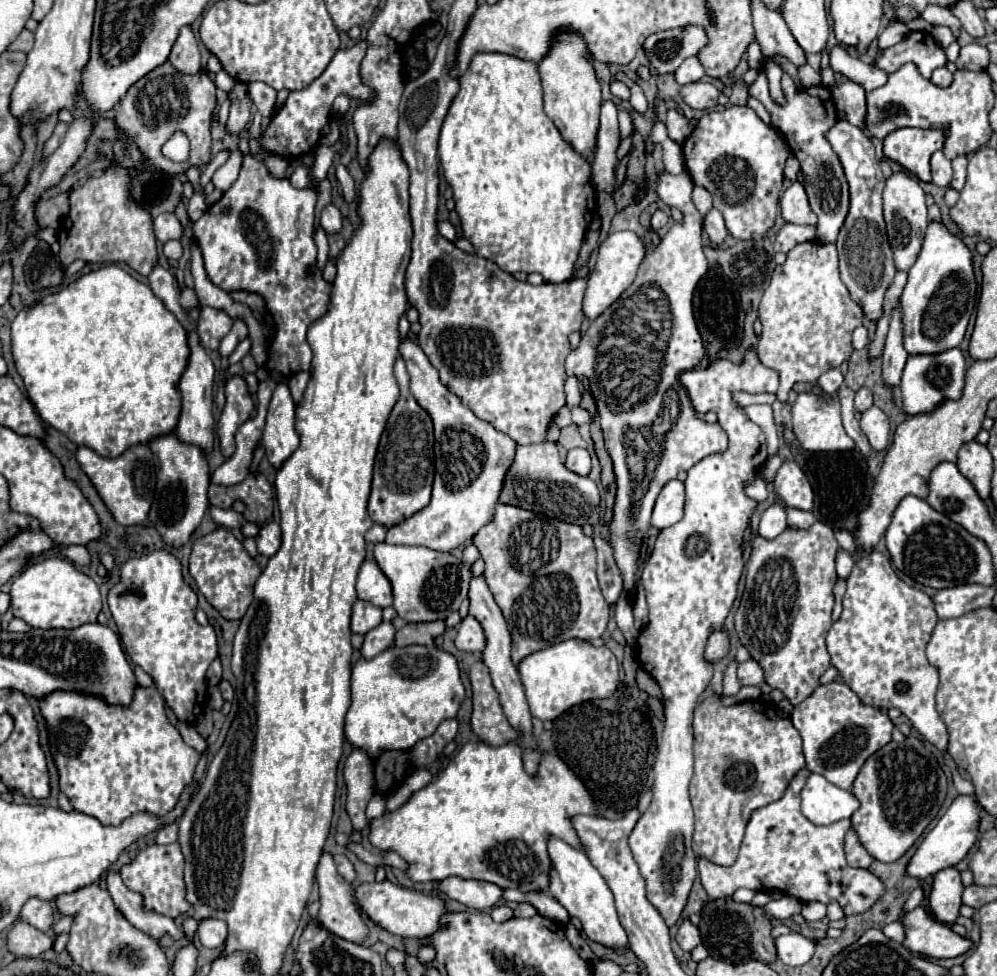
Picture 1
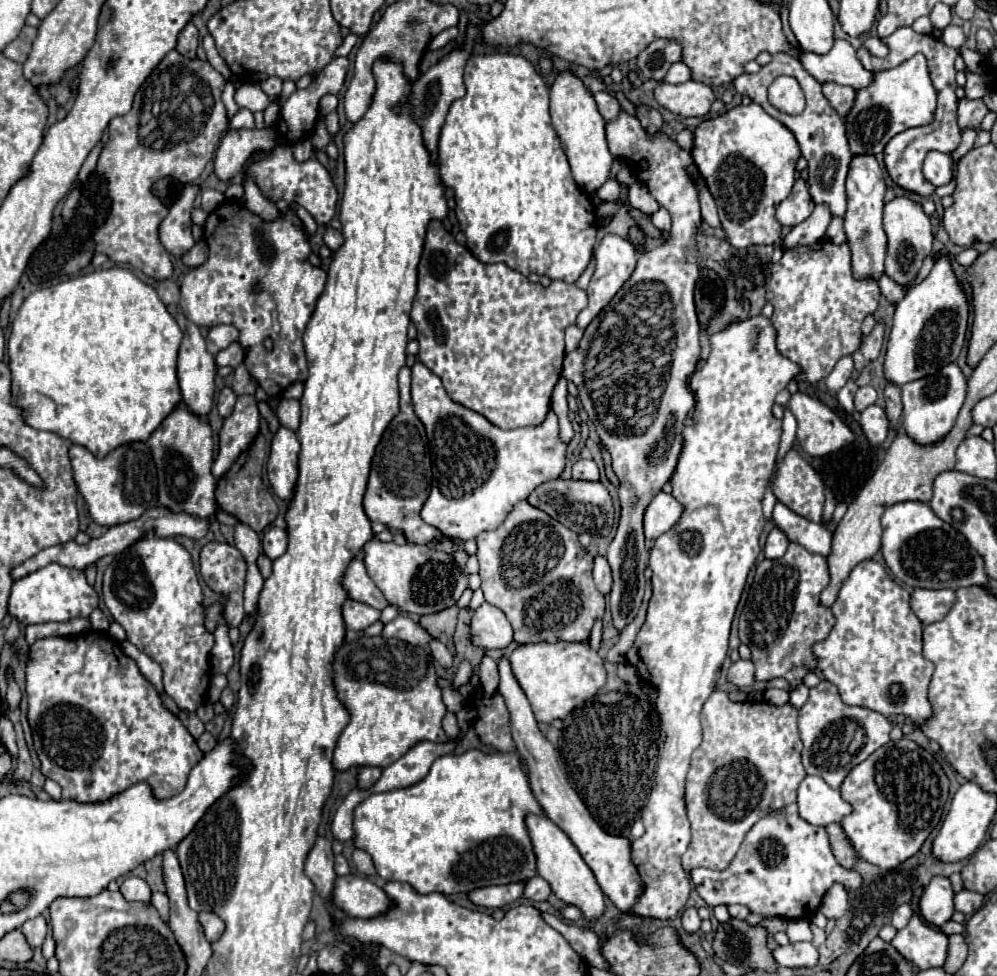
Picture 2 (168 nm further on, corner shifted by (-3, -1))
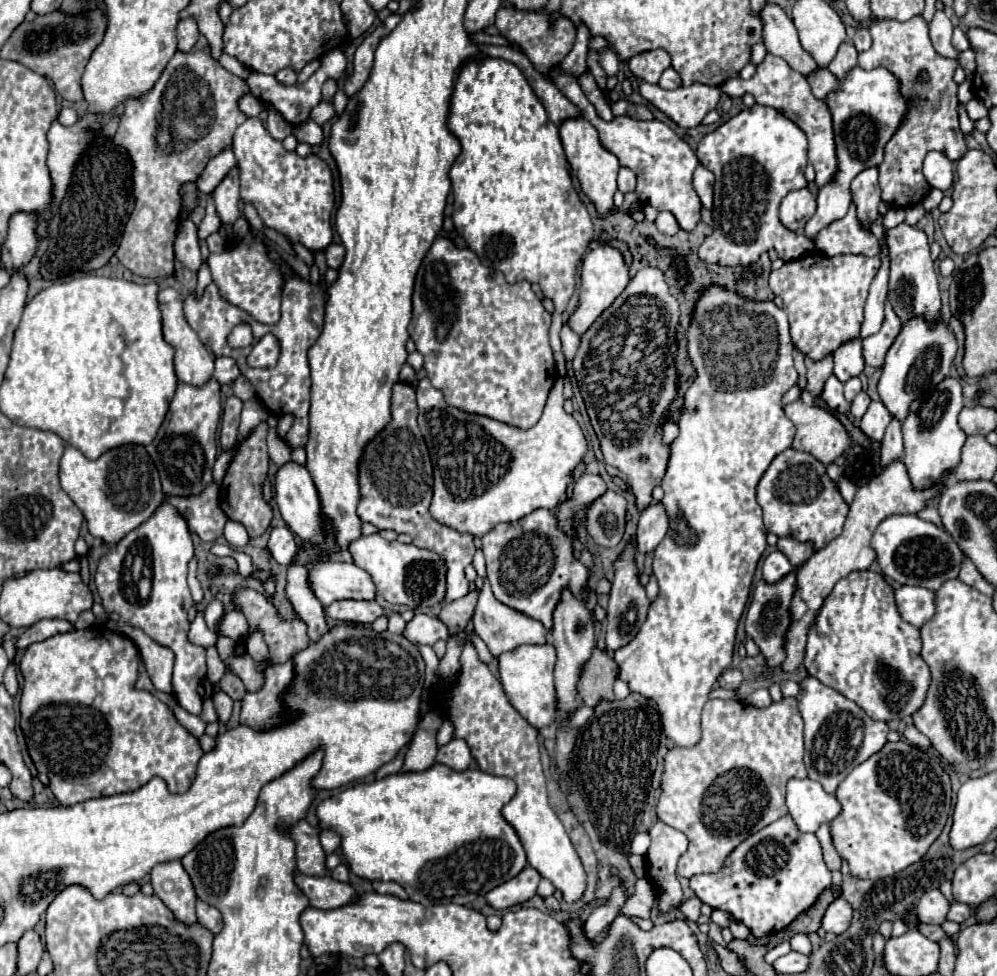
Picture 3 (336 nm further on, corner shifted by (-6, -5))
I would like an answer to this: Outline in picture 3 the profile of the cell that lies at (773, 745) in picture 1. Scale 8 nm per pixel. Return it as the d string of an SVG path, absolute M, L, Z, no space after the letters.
M783 698L767 708L755 708L735 700L709 700L703 708L701 740L697 746L673 746L663 762L657 818L675 830L681 830L689 840L685 854L679 858L677 874L691 878L703 872L717 872L731 850L745 838L787 814L785 784L791 778L807 778L803 764L803 720L797 710L797 700Z

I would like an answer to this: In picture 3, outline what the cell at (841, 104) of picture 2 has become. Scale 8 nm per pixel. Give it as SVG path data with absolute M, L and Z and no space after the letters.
M819 66L817 70L813 70L811 74L805 76L809 86L811 86L811 92L815 98L819 100L825 100L825 96L831 92L831 90L837 90L839 88L839 80L825 68L825 66Z

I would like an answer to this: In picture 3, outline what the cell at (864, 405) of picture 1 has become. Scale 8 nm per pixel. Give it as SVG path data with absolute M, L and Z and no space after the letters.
M859 392L855 396L855 400L851 402L851 414L855 416L855 420L859 420L865 414L865 410L869 408L869 402L871 402L871 398L867 396L867 392Z

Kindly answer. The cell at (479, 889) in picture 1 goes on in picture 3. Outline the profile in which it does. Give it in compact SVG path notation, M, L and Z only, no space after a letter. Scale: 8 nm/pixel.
M527 866L525 870L521 870L521 874L517 874L517 878L493 888L485 898L495 910L507 910L511 906L531 900L535 896L539 880L541 874L535 868Z

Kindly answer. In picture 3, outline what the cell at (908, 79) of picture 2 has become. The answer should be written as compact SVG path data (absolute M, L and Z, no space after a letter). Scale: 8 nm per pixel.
M855 66L847 78L841 80L841 88L827 94L825 104L833 116L833 132L837 146L837 174L833 182L819 188L817 212L805 224L805 236L813 238L821 228L843 218L851 204L849 184L865 168L879 166L883 162L883 148L895 130L901 126L903 116L909 110L909 104L899 94L899 82L886 68L878 67L871 71Z

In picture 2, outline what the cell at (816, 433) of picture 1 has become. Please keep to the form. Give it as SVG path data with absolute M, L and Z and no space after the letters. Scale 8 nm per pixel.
M796 392L790 398L788 408L798 420L796 438L802 450L810 456L826 456L854 442L852 430L838 418L834 410L830 410L818 398Z

